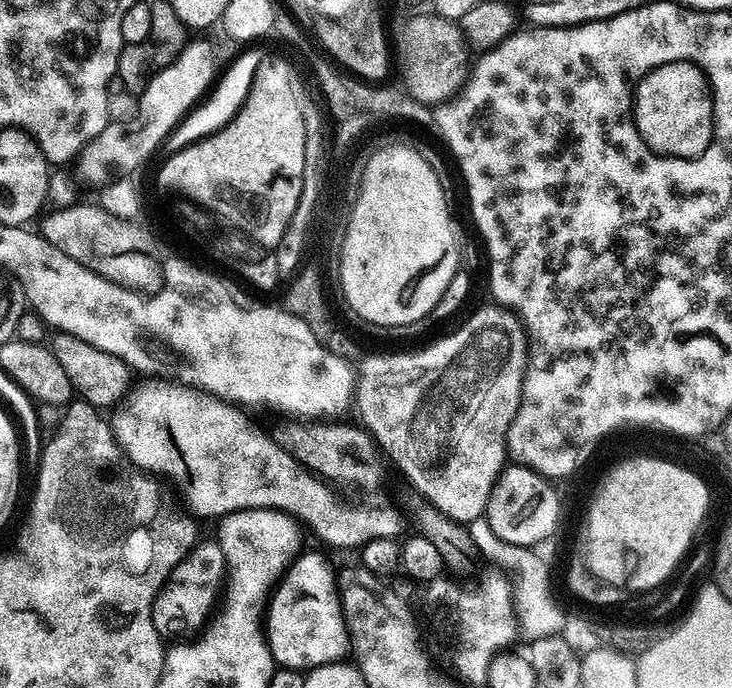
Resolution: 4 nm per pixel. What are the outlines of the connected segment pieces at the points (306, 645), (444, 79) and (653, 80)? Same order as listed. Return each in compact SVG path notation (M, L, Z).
M301 551L280 577L266 605L266 639L273 661L281 668L311 670L349 655L350 637L340 605L338 576L322 553Z
M435 12L416 14L406 24L406 64L401 68L401 85L412 99L435 106L449 100L467 80L470 71L470 49L464 43L463 33L455 21Z
M675 60L655 68L640 80L634 90L633 120L652 152L680 159L700 156L708 148L713 134L712 91L707 76L695 61Z

